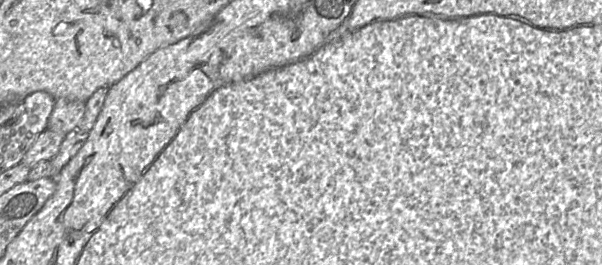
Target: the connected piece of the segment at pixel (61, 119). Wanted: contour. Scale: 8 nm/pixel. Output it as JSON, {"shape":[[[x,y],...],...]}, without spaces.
{"shape":[[[55,99],[54,108],[49,116],[47,129],[66,136],[76,130],[85,114],[85,101]]]}

